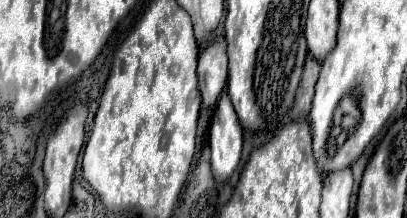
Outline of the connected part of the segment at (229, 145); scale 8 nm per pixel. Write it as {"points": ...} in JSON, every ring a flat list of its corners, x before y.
{"points":[[225,90,211,118,209,148,211,148,213,176,219,182,225,182,237,168,241,158,241,148,243,148,243,130]]}

